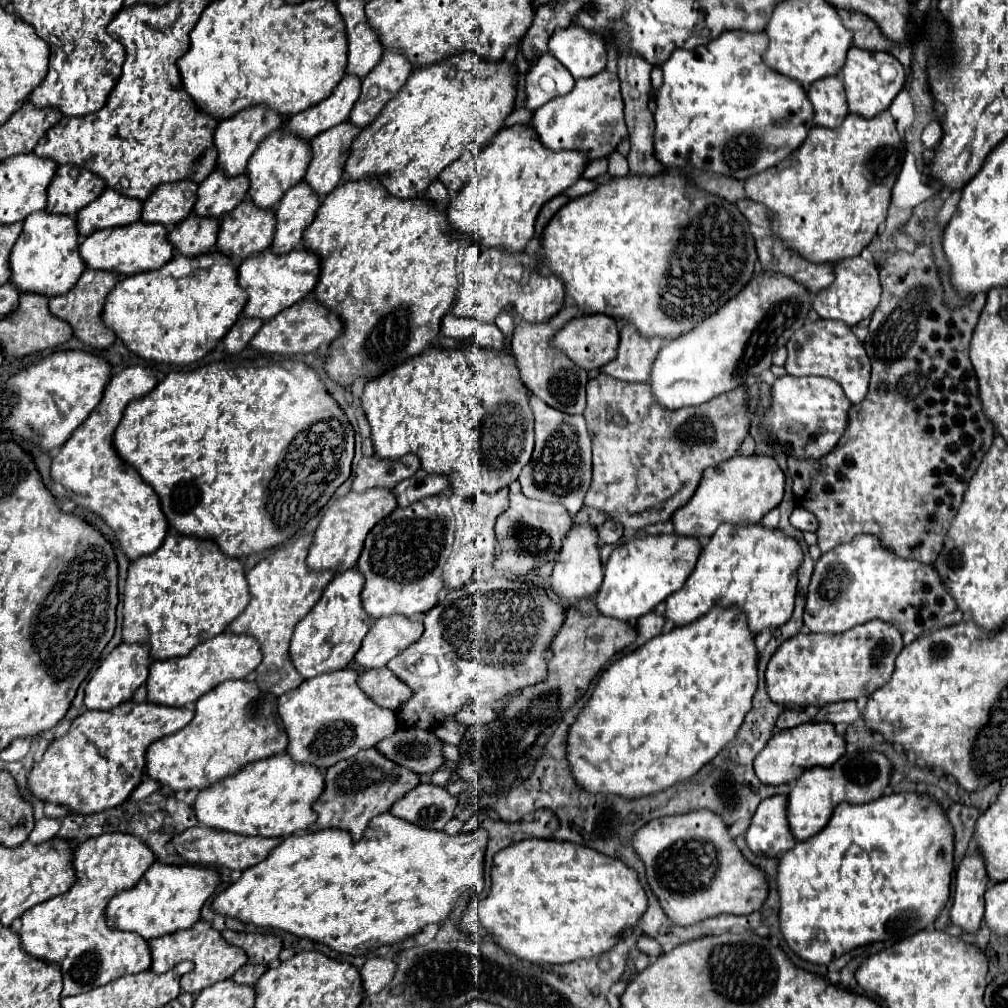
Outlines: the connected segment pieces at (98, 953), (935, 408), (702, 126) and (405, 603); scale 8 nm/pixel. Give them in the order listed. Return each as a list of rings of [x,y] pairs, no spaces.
[[[103,833],[91,837],[75,849],[75,885],[67,893],[51,897],[23,913],[23,949],[37,959],[61,963],[63,997],[87,993],[99,985],[111,983],[113,979],[141,973],[151,967],[149,941],[141,935],[109,927],[105,909],[117,893],[135,887],[153,861],[155,853],[135,835]]]
[[[917,245],[917,249],[913,253],[907,251],[877,251],[871,253],[873,263],[879,267],[879,277],[881,277],[881,287],[883,287],[883,295],[881,295],[881,303],[875,309],[873,317],[871,317],[871,325],[869,325],[869,335],[865,339],[865,349],[867,355],[871,357],[871,385],[869,385],[869,393],[865,397],[865,401],[861,401],[859,405],[853,405],[849,411],[849,427],[843,435],[843,439],[837,443],[837,447],[827,453],[823,459],[803,459],[803,457],[787,457],[787,465],[789,465],[789,473],[793,477],[793,493],[797,497],[797,503],[801,507],[805,507],[807,511],[811,511],[817,521],[819,521],[819,529],[817,529],[817,539],[819,539],[819,549],[831,551],[833,547],[837,547],[839,543],[847,543],[851,541],[851,537],[855,535],[879,535],[883,547],[895,551],[899,557],[905,559],[919,559],[921,563],[935,563],[937,555],[941,553],[945,539],[947,539],[947,531],[951,527],[951,521],[955,517],[955,513],[959,511],[961,503],[963,503],[963,495],[965,489],[973,477],[973,473],[977,471],[983,455],[989,451],[993,437],[995,437],[995,425],[991,423],[991,419],[983,413],[983,405],[979,399],[979,385],[977,385],[977,377],[973,371],[973,365],[969,361],[969,343],[971,343],[971,335],[975,331],[979,313],[973,311],[969,305],[963,307],[955,307],[951,309],[949,305],[945,305],[943,299],[943,285],[939,279],[939,271],[935,265],[935,257],[931,247],[927,245]]]
[[[723,31],[717,39],[713,39],[711,43],[697,47],[693,51],[687,49],[679,49],[673,51],[673,55],[663,63],[663,87],[657,91],[657,111],[655,111],[655,155],[657,159],[667,165],[669,169],[707,169],[707,171],[715,171],[721,175],[733,175],[735,179],[747,179],[759,171],[765,171],[765,167],[773,167],[777,163],[781,163],[791,151],[795,151],[807,137],[809,129],[815,125],[813,123],[813,107],[811,101],[805,93],[805,89],[795,79],[787,79],[785,75],[779,75],[777,71],[771,71],[771,67],[767,67],[763,63],[763,51],[767,49],[767,33],[759,31],[759,33],[749,33],[749,31]]]
[[[439,493],[431,495],[427,499],[419,499],[417,503],[411,503],[409,507],[397,507],[389,517],[381,519],[367,535],[361,557],[357,561],[357,569],[365,575],[365,587],[361,593],[363,609],[373,619],[385,617],[385,615],[405,615],[405,617],[417,617],[427,613],[435,607],[439,591],[445,587],[443,583],[443,565],[453,549],[453,537],[455,537],[455,515],[449,503],[449,495]]]

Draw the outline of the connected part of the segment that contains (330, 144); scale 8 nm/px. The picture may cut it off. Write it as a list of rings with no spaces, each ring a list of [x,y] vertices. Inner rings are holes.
[[[345,121],[311,139],[313,159],[309,163],[305,181],[319,195],[327,195],[337,183],[341,183],[345,161],[359,133],[361,133],[361,127]]]

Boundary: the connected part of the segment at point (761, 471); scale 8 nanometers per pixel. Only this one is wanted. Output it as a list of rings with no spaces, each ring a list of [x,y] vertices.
[[[735,455],[719,467],[709,467],[691,501],[675,511],[675,533],[687,537],[711,537],[721,523],[759,523],[765,513],[777,507],[785,493],[785,475],[775,457],[767,455]]]

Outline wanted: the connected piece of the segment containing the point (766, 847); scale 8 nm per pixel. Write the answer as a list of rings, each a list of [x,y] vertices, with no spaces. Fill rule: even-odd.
[[[775,795],[759,803],[751,827],[747,831],[747,845],[753,853],[777,857],[795,845],[795,837],[787,821],[787,795]]]

